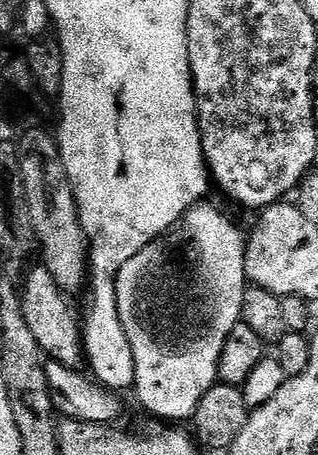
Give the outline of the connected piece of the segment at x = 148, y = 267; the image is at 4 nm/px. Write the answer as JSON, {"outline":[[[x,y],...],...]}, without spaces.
{"outline":[[[210,201],[197,203],[196,206],[188,208],[184,217],[178,224],[171,227],[165,235],[149,243],[124,269],[120,269],[118,283],[116,284],[116,301],[118,302],[118,312],[120,321],[124,325],[124,333],[128,337],[128,345],[132,345],[132,357],[134,358],[134,386],[133,394],[138,394],[138,399],[151,411],[151,416],[162,421],[182,421],[189,420],[193,416],[196,405],[200,405],[200,397],[208,393],[214,384],[219,382],[218,366],[220,365],[220,353],[224,353],[224,341],[228,341],[228,333],[238,324],[242,318],[242,306],[244,305],[244,293],[248,286],[246,278],[246,239],[244,231],[237,227],[228,216],[222,211],[217,211],[210,204]]]}

